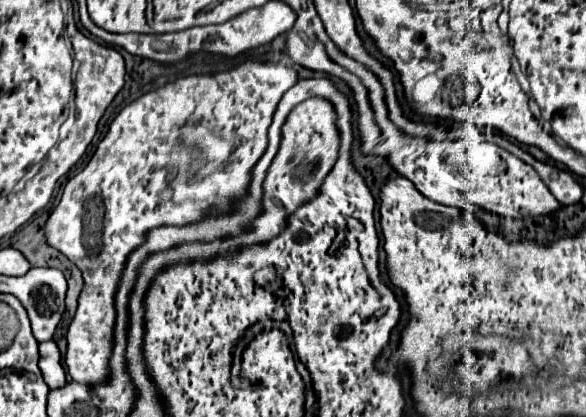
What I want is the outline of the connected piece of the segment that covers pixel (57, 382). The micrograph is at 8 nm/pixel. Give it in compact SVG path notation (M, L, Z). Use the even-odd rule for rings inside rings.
M54 340L40 344L40 362L38 362L38 366L42 370L44 382L50 388L62 388L66 384L66 372L62 368L60 350L58 350Z

